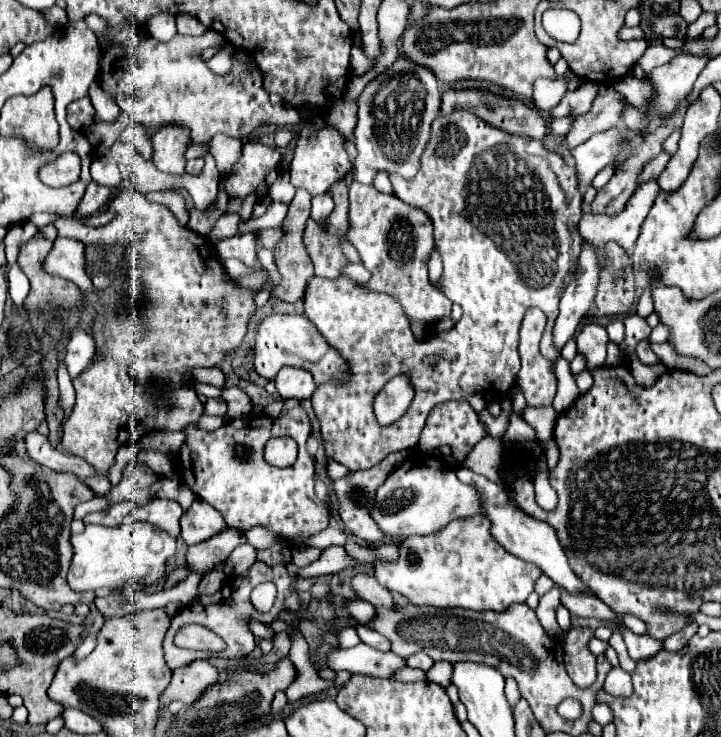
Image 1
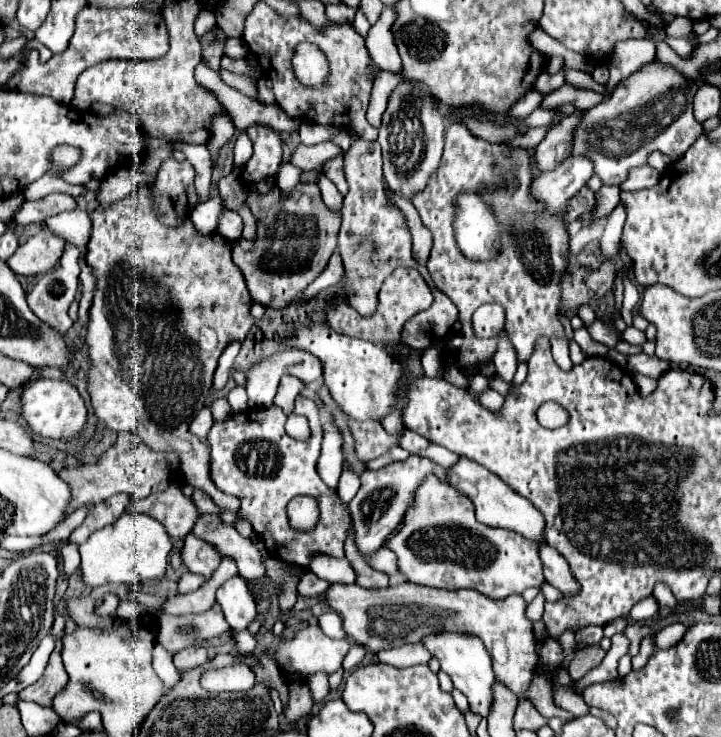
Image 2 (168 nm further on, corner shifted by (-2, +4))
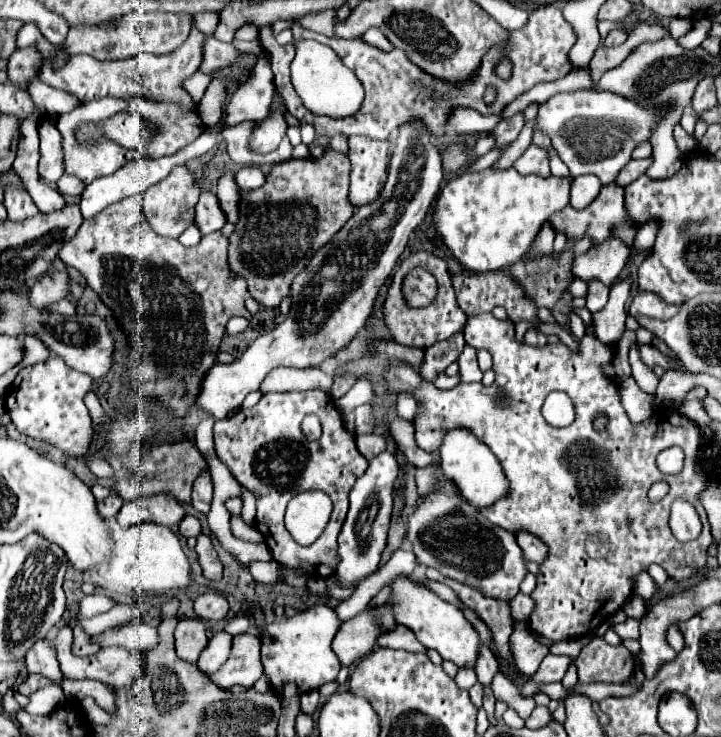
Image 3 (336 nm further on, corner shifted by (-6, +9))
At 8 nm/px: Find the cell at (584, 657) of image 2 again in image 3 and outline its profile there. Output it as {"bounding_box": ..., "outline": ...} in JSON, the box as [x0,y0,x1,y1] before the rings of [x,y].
{"bounding_box":[574,637,634,683],"outline":[[[592,637],[590,643],[574,659],[580,683],[626,683],[634,675],[634,657],[624,645],[606,645],[602,637]]]}

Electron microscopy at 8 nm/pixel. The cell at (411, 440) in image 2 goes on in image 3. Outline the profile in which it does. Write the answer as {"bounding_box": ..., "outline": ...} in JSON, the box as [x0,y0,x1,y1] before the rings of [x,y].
{"bounding_box":[396,392,417,423],"outline":[[[407,392],[399,395],[397,398],[396,408],[399,417],[413,423],[417,411],[417,402],[412,395]]]}

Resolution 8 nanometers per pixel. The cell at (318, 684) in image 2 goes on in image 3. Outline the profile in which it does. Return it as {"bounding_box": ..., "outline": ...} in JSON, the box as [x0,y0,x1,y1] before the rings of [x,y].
{"bounding_box":[300,691,318,715],"outline":[[[310,691],[310,693],[304,693],[300,697],[300,711],[306,713],[306,715],[312,715],[318,707],[318,691]]]}

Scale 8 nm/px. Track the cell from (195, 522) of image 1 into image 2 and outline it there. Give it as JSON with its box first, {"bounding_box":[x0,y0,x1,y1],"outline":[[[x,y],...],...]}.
{"bounding_box":[192,514,268,580],"outline":[[[218,514],[200,516],[192,528],[192,534],[200,540],[214,544],[224,556],[232,556],[238,562],[238,572],[246,580],[260,580],[266,574],[268,552],[262,552],[254,546],[250,538],[242,538],[234,524],[226,524]]]}

